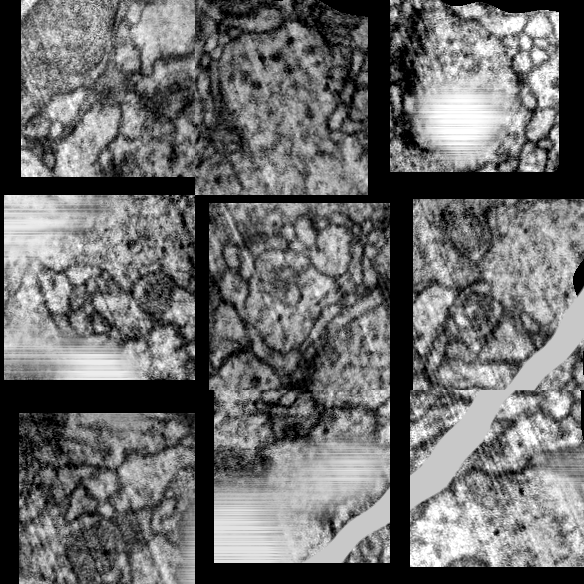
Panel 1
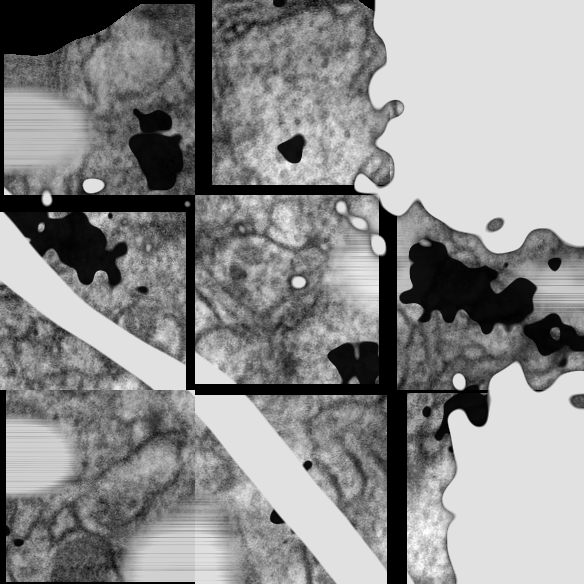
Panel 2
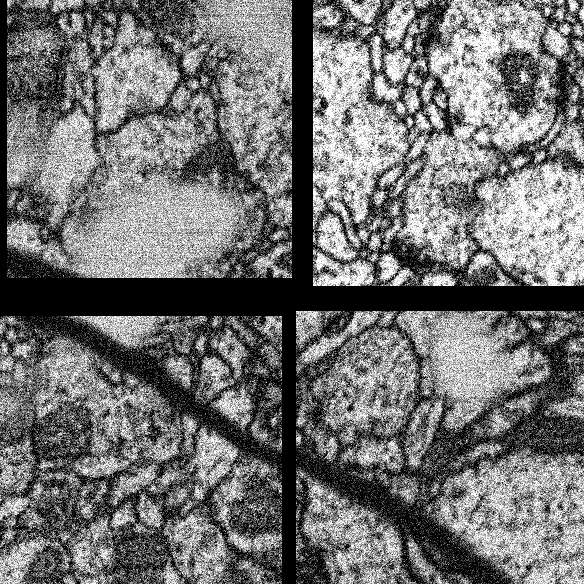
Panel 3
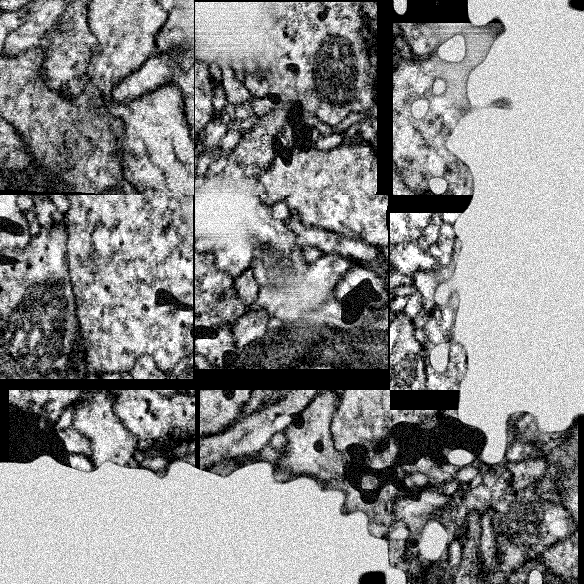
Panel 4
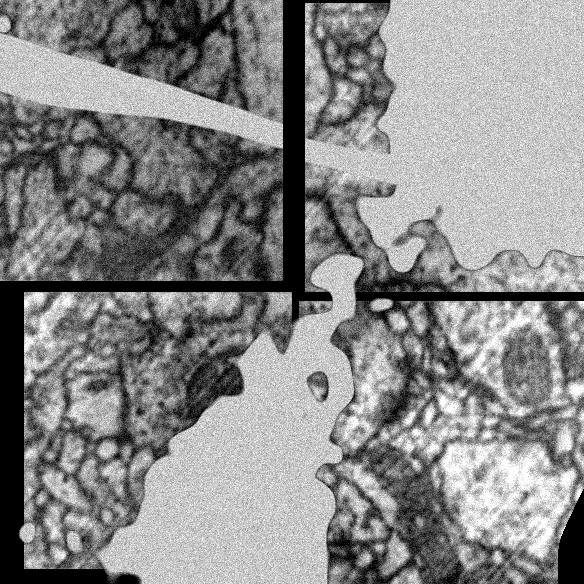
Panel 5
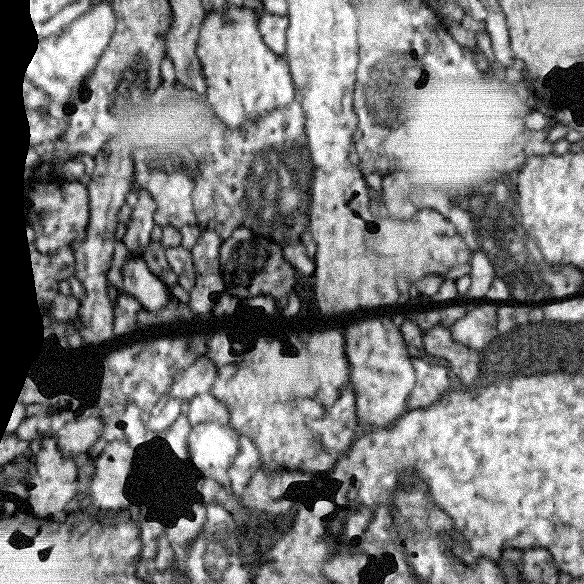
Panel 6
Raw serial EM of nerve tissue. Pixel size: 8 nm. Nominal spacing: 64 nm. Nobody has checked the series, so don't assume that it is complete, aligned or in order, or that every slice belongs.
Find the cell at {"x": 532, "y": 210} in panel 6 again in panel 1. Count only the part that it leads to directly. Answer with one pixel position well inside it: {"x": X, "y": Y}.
{"x": 558, "y": 264}

